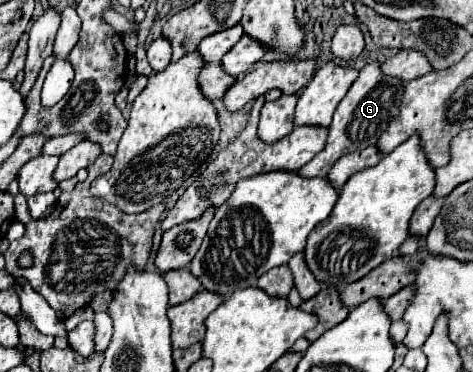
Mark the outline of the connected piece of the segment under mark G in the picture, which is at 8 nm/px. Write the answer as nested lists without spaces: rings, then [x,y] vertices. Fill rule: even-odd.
[[[368,63],[358,79],[354,81],[354,85],[350,87],[350,91],[346,93],[346,97],[338,103],[336,111],[334,111],[334,119],[332,125],[328,127],[328,139],[326,139],[326,147],[310,161],[306,163],[298,175],[312,179],[312,177],[326,177],[330,167],[346,153],[352,151],[360,151],[366,149],[370,145],[376,145],[380,133],[388,127],[388,123],[398,117],[400,111],[400,97],[404,93],[404,85],[400,85],[400,81],[396,81],[394,77],[384,77],[380,73],[380,65],[378,63]]]

